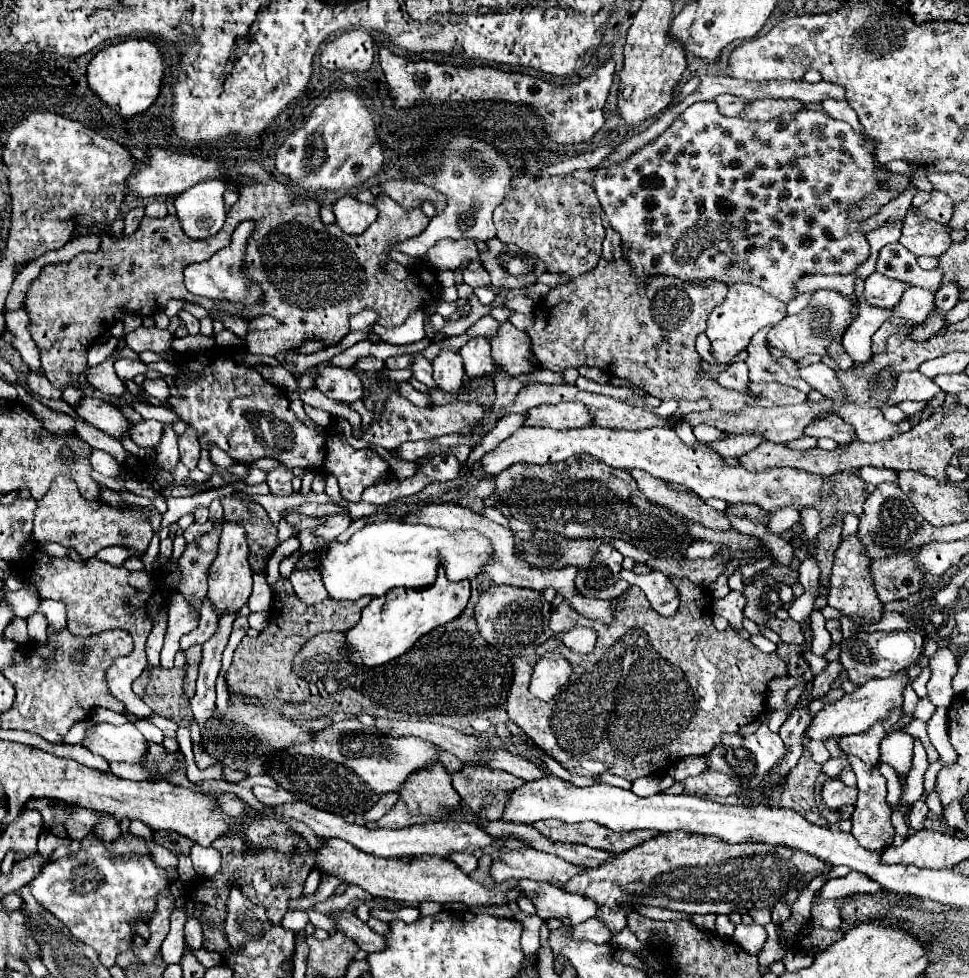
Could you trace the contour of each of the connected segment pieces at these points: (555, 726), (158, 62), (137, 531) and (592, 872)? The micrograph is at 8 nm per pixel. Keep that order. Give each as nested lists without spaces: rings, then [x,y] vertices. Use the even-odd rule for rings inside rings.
[[[669,578],[671,584],[677,588],[679,592],[679,598],[681,598],[681,606],[679,606],[679,612],[673,616],[673,618],[663,618],[659,616],[657,612],[651,610],[647,598],[643,596],[641,588],[637,586],[629,586],[617,600],[617,606],[613,610],[613,622],[611,624],[605,624],[601,620],[589,620],[585,618],[583,614],[579,614],[577,610],[571,608],[569,600],[565,598],[553,612],[551,612],[551,620],[549,620],[549,628],[553,632],[567,632],[575,626],[589,626],[597,632],[597,644],[595,644],[595,650],[591,654],[575,654],[573,650],[569,650],[561,640],[557,638],[549,638],[545,644],[541,644],[533,656],[527,656],[527,658],[513,658],[511,664],[513,664],[513,686],[509,690],[509,696],[507,696],[507,716],[509,720],[513,720],[535,744],[539,744],[541,748],[545,748],[545,752],[549,752],[561,766],[565,766],[567,770],[575,772],[575,774],[581,774],[581,776],[599,776],[603,772],[611,772],[611,774],[617,774],[617,776],[623,776],[627,778],[629,782],[633,782],[635,778],[643,778],[643,776],[649,776],[649,774],[657,774],[657,772],[667,772],[673,762],[685,758],[685,756],[705,756],[711,752],[711,748],[715,744],[721,742],[721,736],[723,734],[735,734],[739,726],[745,726],[745,724],[751,724],[755,722],[761,714],[763,714],[763,698],[765,698],[765,692],[767,692],[767,684],[777,678],[777,676],[787,676],[787,664],[773,652],[773,654],[765,654],[761,652],[759,648],[755,648],[749,640],[741,638],[739,634],[735,634],[731,628],[719,632],[715,626],[713,626],[713,600],[711,600],[711,594],[707,588],[703,588],[701,584],[695,584],[691,582],[689,578]],[[543,650],[559,650],[571,664],[573,664],[573,676],[569,680],[569,684],[565,684],[565,688],[561,688],[561,692],[557,692],[557,696],[549,702],[545,700],[539,700],[537,696],[533,696],[527,688],[529,688],[529,676],[531,676],[531,664],[533,660],[537,660],[541,656]]]
[[[129,38],[119,44],[109,44],[95,54],[87,68],[87,80],[93,92],[123,118],[131,118],[147,110],[157,100],[163,76],[165,60],[161,48],[147,38]]]
[[[65,472],[53,478],[49,492],[37,502],[33,536],[37,542],[59,542],[61,546],[73,546],[81,558],[91,558],[101,548],[115,544],[131,548],[135,550],[135,556],[141,556],[153,538],[153,528],[137,512],[115,510],[109,504],[99,504],[99,500],[89,502],[81,498],[77,482]]]
[[[671,832],[653,836],[625,854],[613,856],[599,868],[587,868],[565,884],[565,890],[597,900],[601,904],[597,918],[617,934],[625,926],[633,906],[641,904],[687,914],[729,914],[735,910],[771,908],[809,872],[825,874],[825,862],[795,848],[753,840],[725,844],[713,840],[713,836]]]

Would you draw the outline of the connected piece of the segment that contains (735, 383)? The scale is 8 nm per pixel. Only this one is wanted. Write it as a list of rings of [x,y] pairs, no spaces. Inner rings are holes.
[[[735,362],[727,370],[721,372],[723,386],[747,392],[747,382],[749,382],[749,378],[747,378],[747,364],[745,362]]]

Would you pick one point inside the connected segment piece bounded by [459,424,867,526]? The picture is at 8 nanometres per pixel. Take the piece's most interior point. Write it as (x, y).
(658, 451)

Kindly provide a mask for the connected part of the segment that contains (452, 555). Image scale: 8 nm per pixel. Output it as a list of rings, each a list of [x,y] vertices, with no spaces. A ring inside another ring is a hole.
[[[385,520],[367,524],[347,542],[327,542],[319,562],[319,574],[331,600],[359,600],[363,596],[385,596],[397,586],[425,588],[437,576],[437,564],[443,562],[449,580],[475,578],[491,556],[491,544],[479,532],[443,532],[423,524],[403,524]]]

